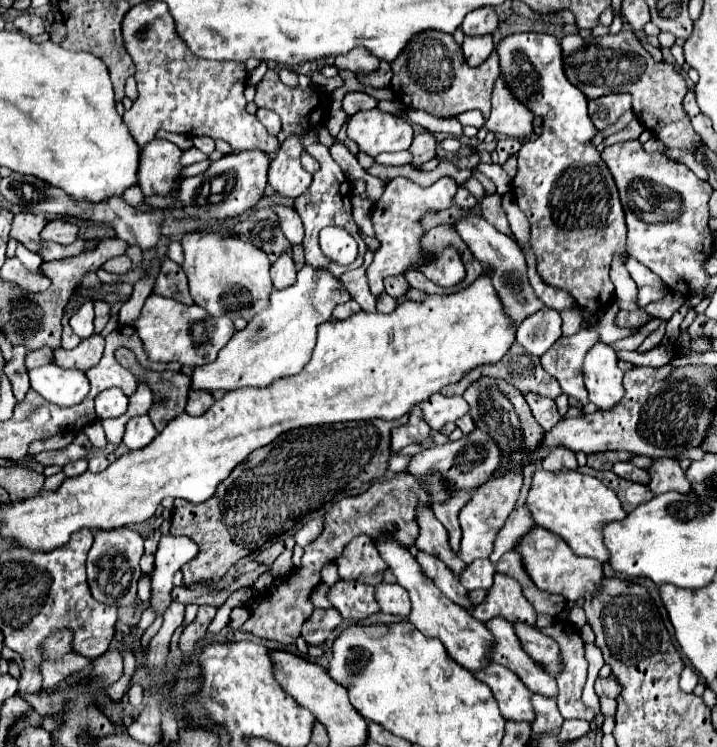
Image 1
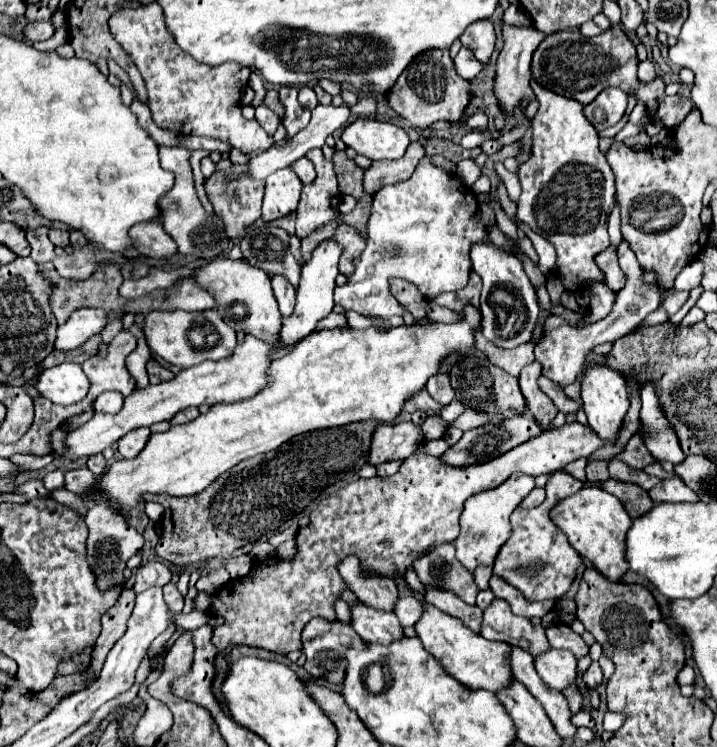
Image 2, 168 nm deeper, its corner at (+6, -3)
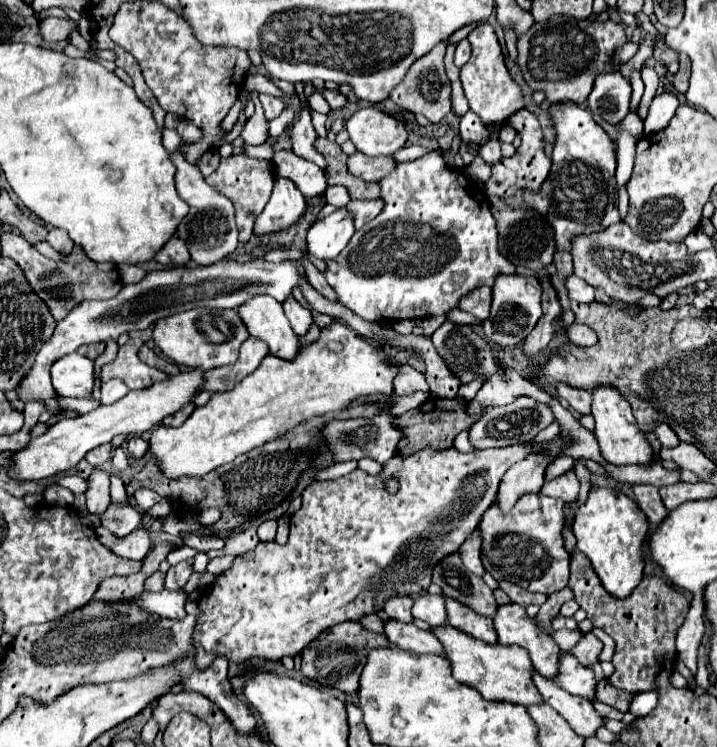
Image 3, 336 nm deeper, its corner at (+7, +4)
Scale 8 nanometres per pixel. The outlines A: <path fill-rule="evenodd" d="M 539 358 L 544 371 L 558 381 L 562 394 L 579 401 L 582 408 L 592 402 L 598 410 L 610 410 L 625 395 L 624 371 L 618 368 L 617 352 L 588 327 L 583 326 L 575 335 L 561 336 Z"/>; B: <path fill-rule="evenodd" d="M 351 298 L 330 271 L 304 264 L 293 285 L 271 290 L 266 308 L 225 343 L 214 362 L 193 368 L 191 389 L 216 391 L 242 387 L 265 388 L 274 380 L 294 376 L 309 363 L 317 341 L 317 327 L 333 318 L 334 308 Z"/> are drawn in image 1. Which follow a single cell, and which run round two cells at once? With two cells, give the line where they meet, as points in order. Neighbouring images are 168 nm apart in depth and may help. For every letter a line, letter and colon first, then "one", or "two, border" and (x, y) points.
A: two, border (599, 340), (585, 353), (581, 365), (583, 384), (590, 402)
B: one

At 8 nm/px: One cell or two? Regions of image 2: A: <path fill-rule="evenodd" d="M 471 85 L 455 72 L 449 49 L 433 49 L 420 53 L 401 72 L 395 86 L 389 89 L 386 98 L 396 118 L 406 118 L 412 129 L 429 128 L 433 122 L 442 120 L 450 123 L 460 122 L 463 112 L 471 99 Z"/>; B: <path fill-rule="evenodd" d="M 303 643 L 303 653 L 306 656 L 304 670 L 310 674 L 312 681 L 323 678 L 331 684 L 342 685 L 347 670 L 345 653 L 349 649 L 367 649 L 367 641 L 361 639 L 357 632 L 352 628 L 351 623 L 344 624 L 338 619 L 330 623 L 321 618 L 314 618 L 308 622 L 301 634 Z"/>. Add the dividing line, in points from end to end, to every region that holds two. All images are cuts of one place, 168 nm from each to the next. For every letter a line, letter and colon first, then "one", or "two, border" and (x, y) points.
A: one
B: one

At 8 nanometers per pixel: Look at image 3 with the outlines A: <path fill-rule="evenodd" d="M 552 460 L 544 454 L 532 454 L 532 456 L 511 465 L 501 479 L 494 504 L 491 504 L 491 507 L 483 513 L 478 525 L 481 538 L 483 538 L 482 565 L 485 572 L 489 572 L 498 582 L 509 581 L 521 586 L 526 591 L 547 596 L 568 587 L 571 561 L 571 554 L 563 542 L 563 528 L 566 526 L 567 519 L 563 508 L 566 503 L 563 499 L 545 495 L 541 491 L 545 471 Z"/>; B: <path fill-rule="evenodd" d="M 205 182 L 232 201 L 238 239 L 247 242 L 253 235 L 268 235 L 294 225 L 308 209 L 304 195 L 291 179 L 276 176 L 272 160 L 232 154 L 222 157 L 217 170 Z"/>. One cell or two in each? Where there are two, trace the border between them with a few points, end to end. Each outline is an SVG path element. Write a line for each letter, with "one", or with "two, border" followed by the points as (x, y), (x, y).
A: two, border (541, 491), (523, 494), (506, 513), (502, 513), (494, 504)
B: two, border (276, 176), (266, 203), (253, 220), (254, 234)

